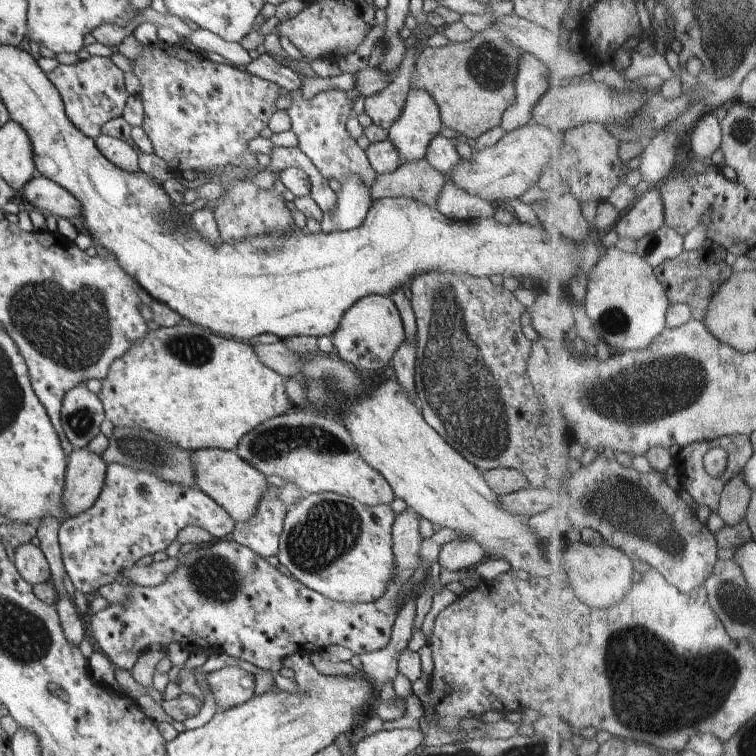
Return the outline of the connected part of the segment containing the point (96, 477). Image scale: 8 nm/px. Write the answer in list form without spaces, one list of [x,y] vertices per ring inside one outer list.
[[[85,448],[72,450],[67,457],[64,484],[64,512],[71,516],[92,508],[101,496],[106,476],[106,462]]]

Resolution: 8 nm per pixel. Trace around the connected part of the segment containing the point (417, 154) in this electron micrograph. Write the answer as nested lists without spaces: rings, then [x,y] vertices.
[[[426,90],[408,92],[400,118],[390,126],[388,140],[394,144],[402,164],[425,159],[430,142],[441,134],[438,106]]]

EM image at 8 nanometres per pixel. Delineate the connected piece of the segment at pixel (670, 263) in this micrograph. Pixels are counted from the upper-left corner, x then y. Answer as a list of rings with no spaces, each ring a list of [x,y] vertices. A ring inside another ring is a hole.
[[[702,248],[698,250],[686,250],[684,254],[676,259],[666,260],[663,264],[656,267],[656,274],[660,281],[668,288],[670,299],[673,303],[687,303],[694,310],[695,319],[706,321],[710,304],[718,290],[735,276],[732,266],[726,260],[715,260],[710,250]]]

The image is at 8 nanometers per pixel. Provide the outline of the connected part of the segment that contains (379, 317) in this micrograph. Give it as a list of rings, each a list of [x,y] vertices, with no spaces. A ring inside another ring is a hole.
[[[378,295],[366,296],[354,302],[346,310],[338,329],[330,337],[334,343],[334,352],[340,359],[364,370],[386,367],[406,339],[403,321],[396,304],[391,297]]]

